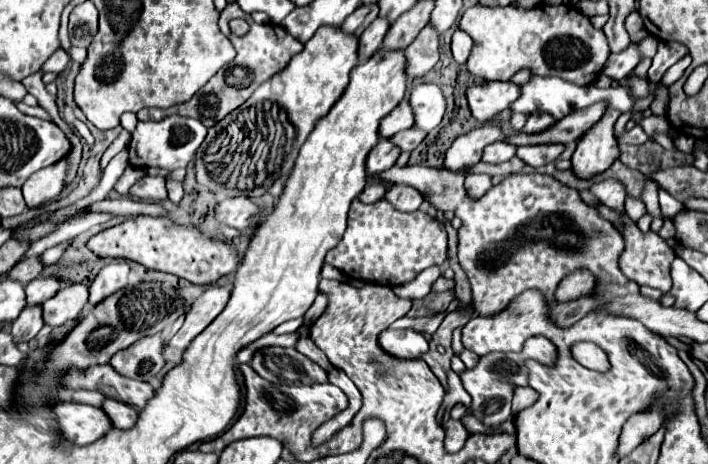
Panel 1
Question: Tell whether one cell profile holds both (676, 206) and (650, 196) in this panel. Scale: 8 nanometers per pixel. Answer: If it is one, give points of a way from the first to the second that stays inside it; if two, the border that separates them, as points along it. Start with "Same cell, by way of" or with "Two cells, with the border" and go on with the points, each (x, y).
Two cells, with the border (659, 188), (658, 198), (660, 208), (662, 214), (667, 219)

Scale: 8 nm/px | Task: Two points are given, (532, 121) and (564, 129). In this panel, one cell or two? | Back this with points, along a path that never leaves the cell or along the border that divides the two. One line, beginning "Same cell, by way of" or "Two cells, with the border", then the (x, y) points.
Two cells, with the border (522, 131), (527, 134), (537, 135), (538, 133), (548, 131), (550, 127), (553, 127), (556, 124), (556, 121)

